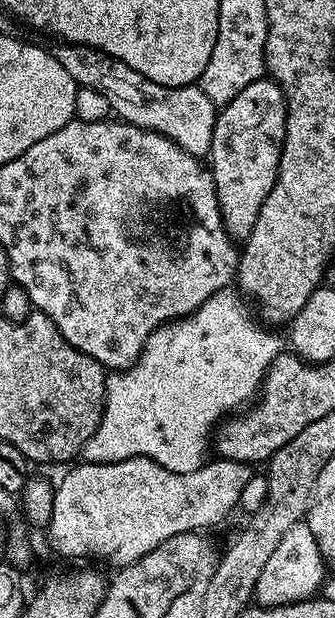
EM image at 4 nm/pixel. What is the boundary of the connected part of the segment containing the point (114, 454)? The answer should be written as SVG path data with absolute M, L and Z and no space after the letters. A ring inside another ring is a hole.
M226 288L215 292L194 314L188 314L186 318L178 318L176 322L168 322L167 325L161 326L155 331L147 340L134 366L129 367L127 370L110 373L105 379L105 410L101 413L99 428L95 428L95 432L87 440L85 447L81 449L80 457L84 459L86 463L119 462L133 457L145 457L158 462L163 468L170 469L171 472L177 473L195 472L196 469L204 465L207 462L205 453L211 450L211 435L214 433L215 427L226 416L240 411L246 404L254 401L255 395L262 389L262 382L265 378L265 374L269 370L269 366L272 365L273 361L283 352L282 335L280 338L279 335L272 334L271 331L264 330L263 327L257 326L256 320L244 310L244 301L246 302L246 299L233 288Z

